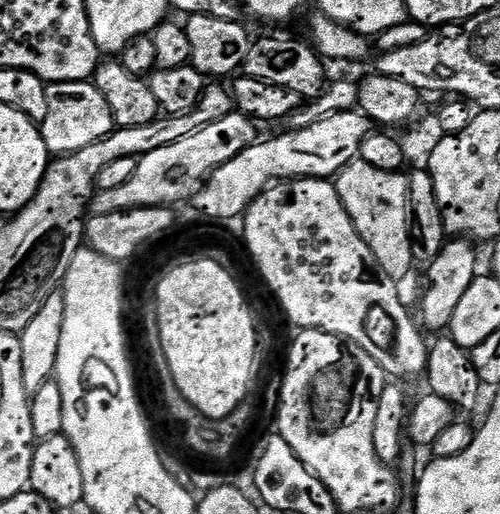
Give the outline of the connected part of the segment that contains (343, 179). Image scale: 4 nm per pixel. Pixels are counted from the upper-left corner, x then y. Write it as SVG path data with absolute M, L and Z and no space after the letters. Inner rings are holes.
M359 158L338 173L336 187L340 202L344 202L344 210L348 210L348 218L352 218L360 238L368 242L368 250L376 254L376 262L380 262L384 274L396 282L402 282L410 268L415 267L410 245L409 179L402 172L376 170L376 166L368 166L368 162Z

